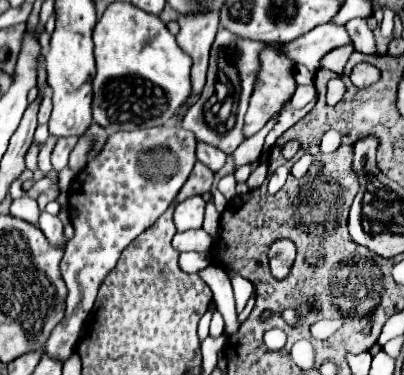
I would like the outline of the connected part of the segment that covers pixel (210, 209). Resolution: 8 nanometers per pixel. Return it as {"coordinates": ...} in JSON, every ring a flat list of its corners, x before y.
{"coordinates":[[210,198,210,202,206,204,206,218,204,218,204,230,210,232,212,236,212,242,216,242,216,228,218,228,218,220,220,220,220,214,214,206,214,200]]}

